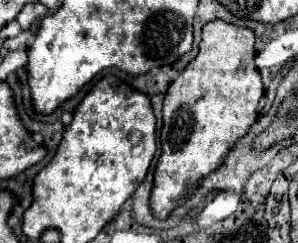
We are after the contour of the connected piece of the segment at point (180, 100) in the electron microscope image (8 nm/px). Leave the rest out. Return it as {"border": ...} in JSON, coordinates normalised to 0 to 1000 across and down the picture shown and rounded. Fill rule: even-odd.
{"border":[[[711,82],[685,99],[664,230],[570,346],[550,403],[550,510],[537,543],[544,642],[517,708],[517,782],[503,807],[530,897],[557,897],[664,765],[678,724],[725,700],[772,601],[859,502],[886,346],[852,263],[852,173],[852,123]]]}

